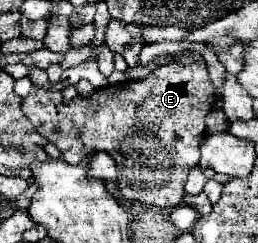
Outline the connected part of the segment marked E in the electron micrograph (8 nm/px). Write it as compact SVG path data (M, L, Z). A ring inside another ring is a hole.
M182 58L156 68L146 80L122 82L96 90L90 98L82 100L82 112L70 112L72 106L64 104L60 92L32 88L32 92L22 102L22 112L34 124L38 134L58 146L64 162L80 164L90 154L108 152L112 154L118 168L116 184L122 198L158 208L176 208L184 196L186 176L190 168L197 166L200 160L200 142L206 134L204 118L214 108L216 100L216 90L210 84L212 82L208 78L204 60Z

